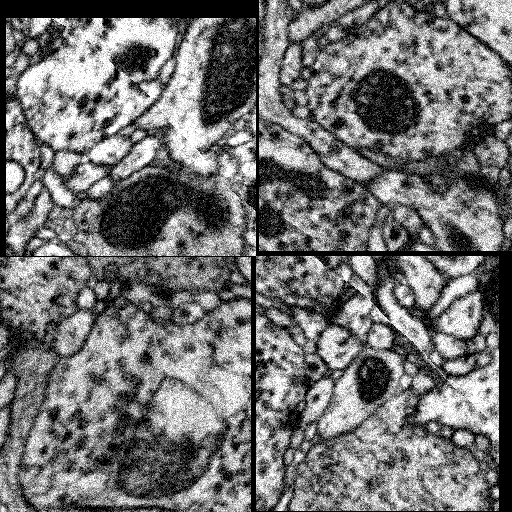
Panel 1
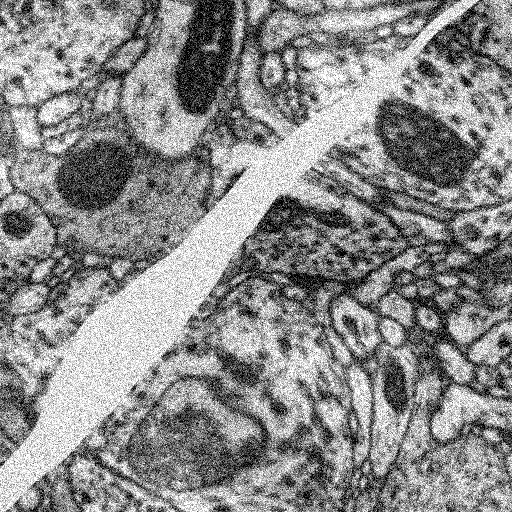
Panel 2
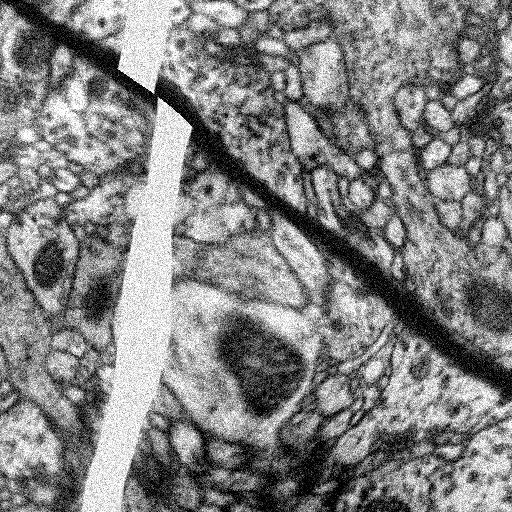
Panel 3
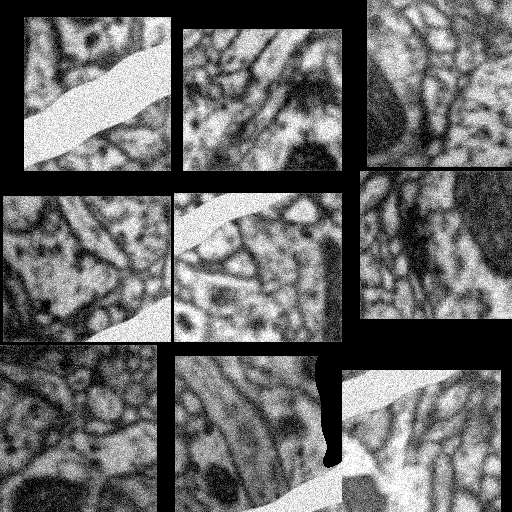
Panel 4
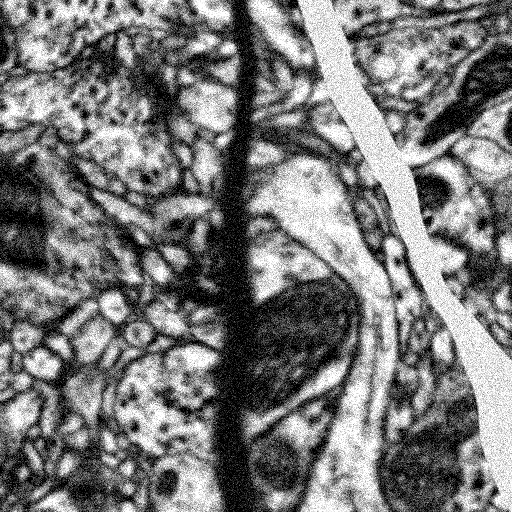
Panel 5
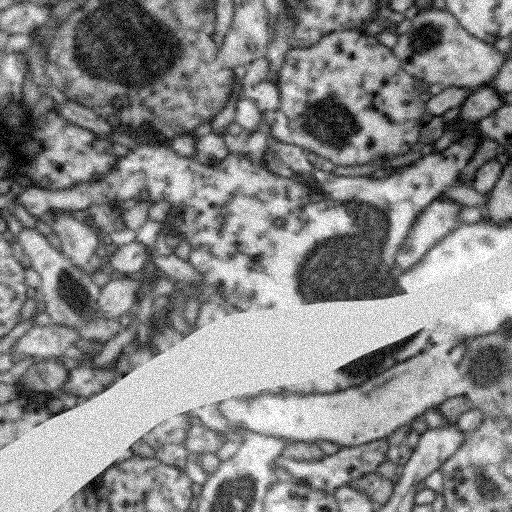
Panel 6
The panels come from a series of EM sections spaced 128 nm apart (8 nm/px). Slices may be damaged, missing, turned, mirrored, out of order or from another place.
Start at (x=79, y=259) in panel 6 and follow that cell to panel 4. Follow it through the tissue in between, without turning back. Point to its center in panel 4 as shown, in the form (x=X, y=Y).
(x=251, y=38)

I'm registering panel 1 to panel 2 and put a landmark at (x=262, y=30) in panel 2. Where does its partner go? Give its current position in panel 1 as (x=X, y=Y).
(x=274, y=41)

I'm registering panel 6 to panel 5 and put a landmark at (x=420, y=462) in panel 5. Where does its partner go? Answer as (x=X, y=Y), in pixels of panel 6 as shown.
(x=478, y=366)

